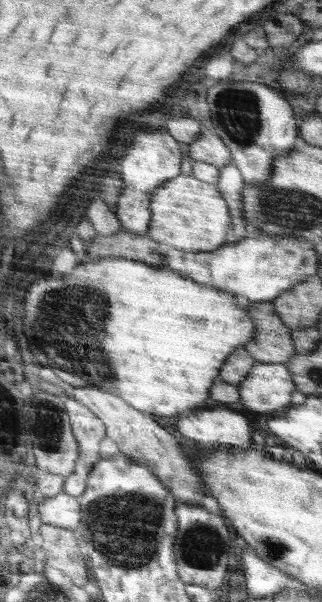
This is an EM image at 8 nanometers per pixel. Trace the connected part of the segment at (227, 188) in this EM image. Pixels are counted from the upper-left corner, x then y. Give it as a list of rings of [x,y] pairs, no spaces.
[[[234,164],[224,165],[220,167],[220,177],[218,179],[218,190],[228,204],[229,215],[234,224],[234,233],[236,233],[236,241],[246,238],[246,220],[242,216],[242,191],[244,191],[245,181]]]

